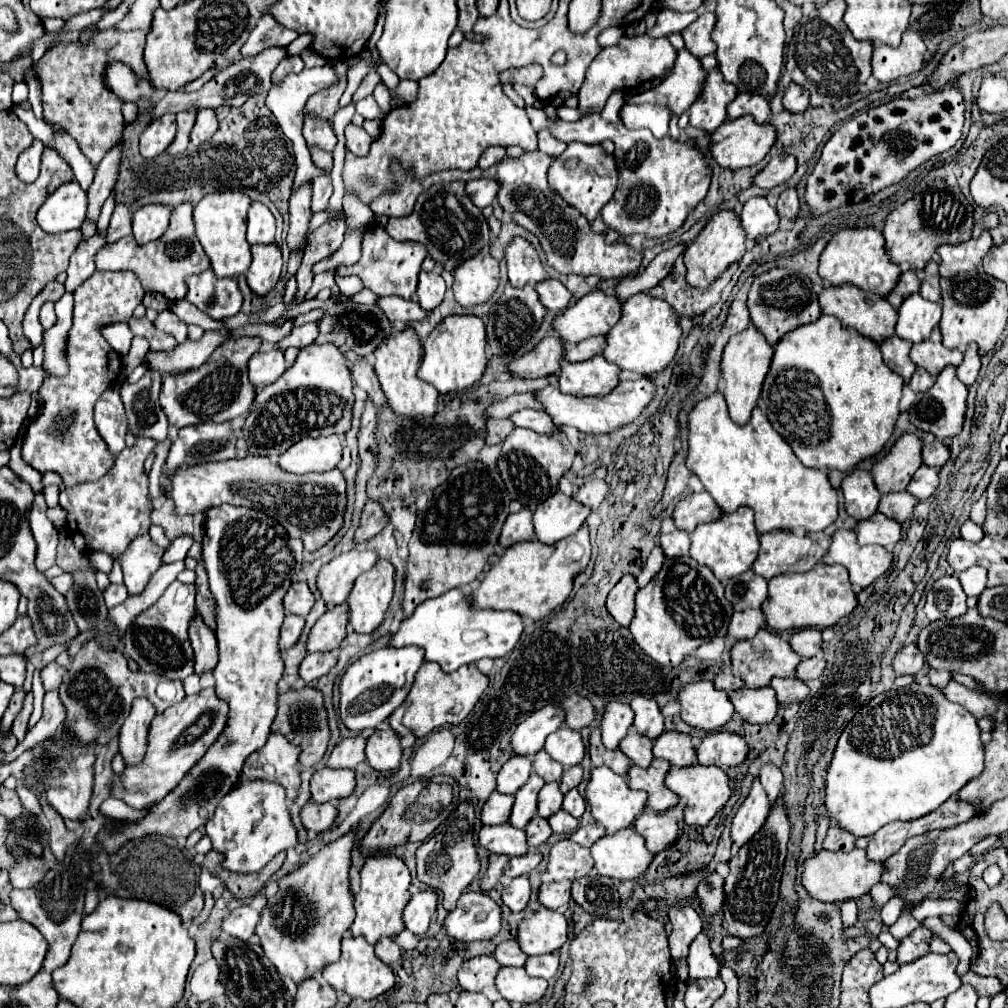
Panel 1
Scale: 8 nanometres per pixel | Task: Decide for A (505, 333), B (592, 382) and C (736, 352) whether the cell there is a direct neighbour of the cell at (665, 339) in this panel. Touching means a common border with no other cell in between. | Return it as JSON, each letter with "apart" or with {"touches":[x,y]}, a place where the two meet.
{"A":"apart","B":{"touches":[611,362]},"C":"apart"}

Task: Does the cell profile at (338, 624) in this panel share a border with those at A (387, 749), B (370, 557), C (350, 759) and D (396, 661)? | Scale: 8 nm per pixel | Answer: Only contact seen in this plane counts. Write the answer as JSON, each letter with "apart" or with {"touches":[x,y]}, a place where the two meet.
{"A":"apart","B":{"touches":[337,604]},"C":"apart","D":"apart"}

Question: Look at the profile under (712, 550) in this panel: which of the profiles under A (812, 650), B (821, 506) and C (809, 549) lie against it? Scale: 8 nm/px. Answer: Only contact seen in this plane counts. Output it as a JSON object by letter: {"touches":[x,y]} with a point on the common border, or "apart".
{"A":"apart","B":{"touches":[753,516]},"C":{"touches":[758,551]}}

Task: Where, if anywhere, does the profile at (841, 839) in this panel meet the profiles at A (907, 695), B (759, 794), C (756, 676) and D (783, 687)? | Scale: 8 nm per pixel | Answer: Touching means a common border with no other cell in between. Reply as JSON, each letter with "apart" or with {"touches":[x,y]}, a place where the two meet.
{"A":{"touches":[846,830]},"B":"apart","C":"apart","D":"apart"}

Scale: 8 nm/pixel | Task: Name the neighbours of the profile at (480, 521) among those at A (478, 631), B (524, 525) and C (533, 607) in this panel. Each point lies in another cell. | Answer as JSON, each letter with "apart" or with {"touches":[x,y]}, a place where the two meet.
{"A":{"touches":[429,599]},"B":{"touches":[502,528]},"C":{"touches":[486,569]}}

